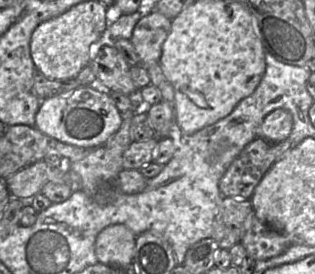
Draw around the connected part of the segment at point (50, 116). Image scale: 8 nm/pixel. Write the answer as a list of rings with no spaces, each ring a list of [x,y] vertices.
[[[80,87],[70,95],[56,95],[41,101],[34,127],[65,144],[97,148],[121,126],[122,115],[107,93],[91,87]]]

